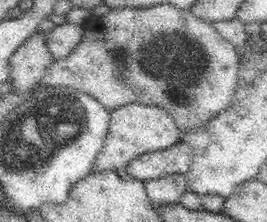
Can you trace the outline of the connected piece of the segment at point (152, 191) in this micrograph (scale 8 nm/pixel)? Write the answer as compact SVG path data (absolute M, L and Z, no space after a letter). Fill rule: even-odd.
M164 174L161 178L146 181L147 196L154 206L180 202L183 194L189 191L185 174Z

